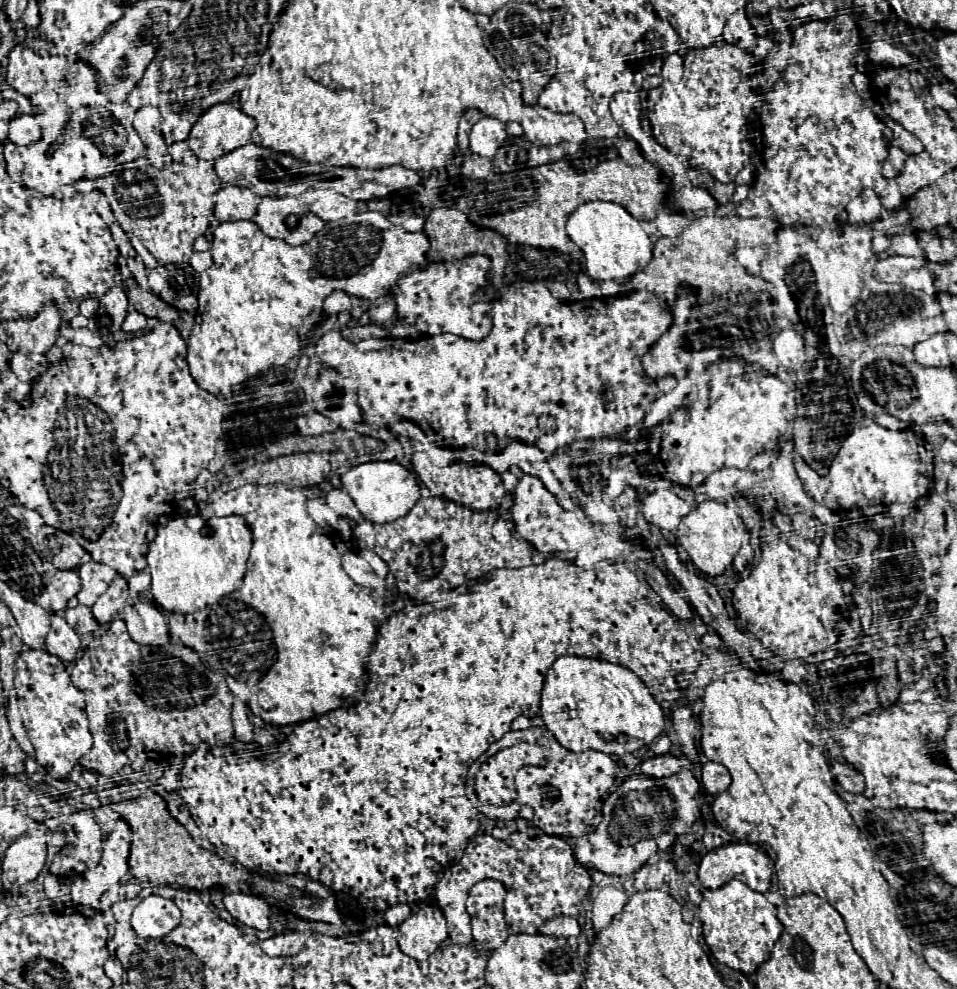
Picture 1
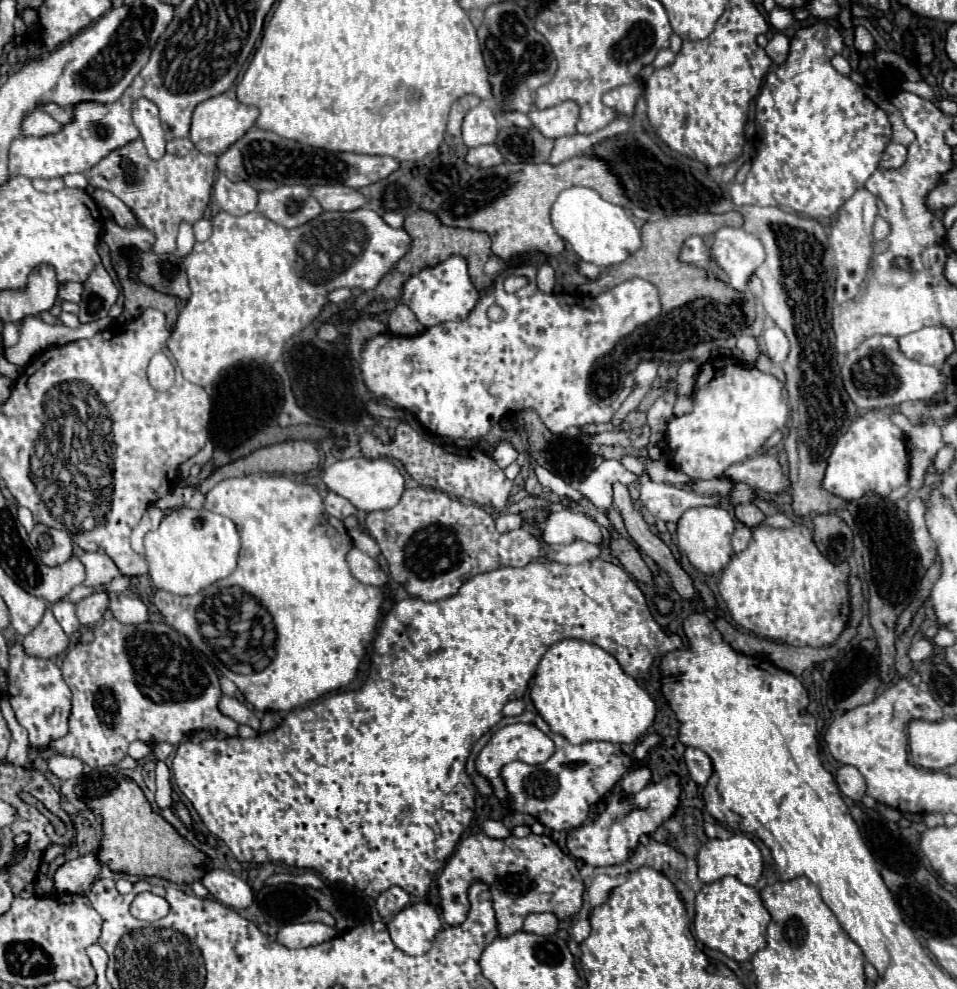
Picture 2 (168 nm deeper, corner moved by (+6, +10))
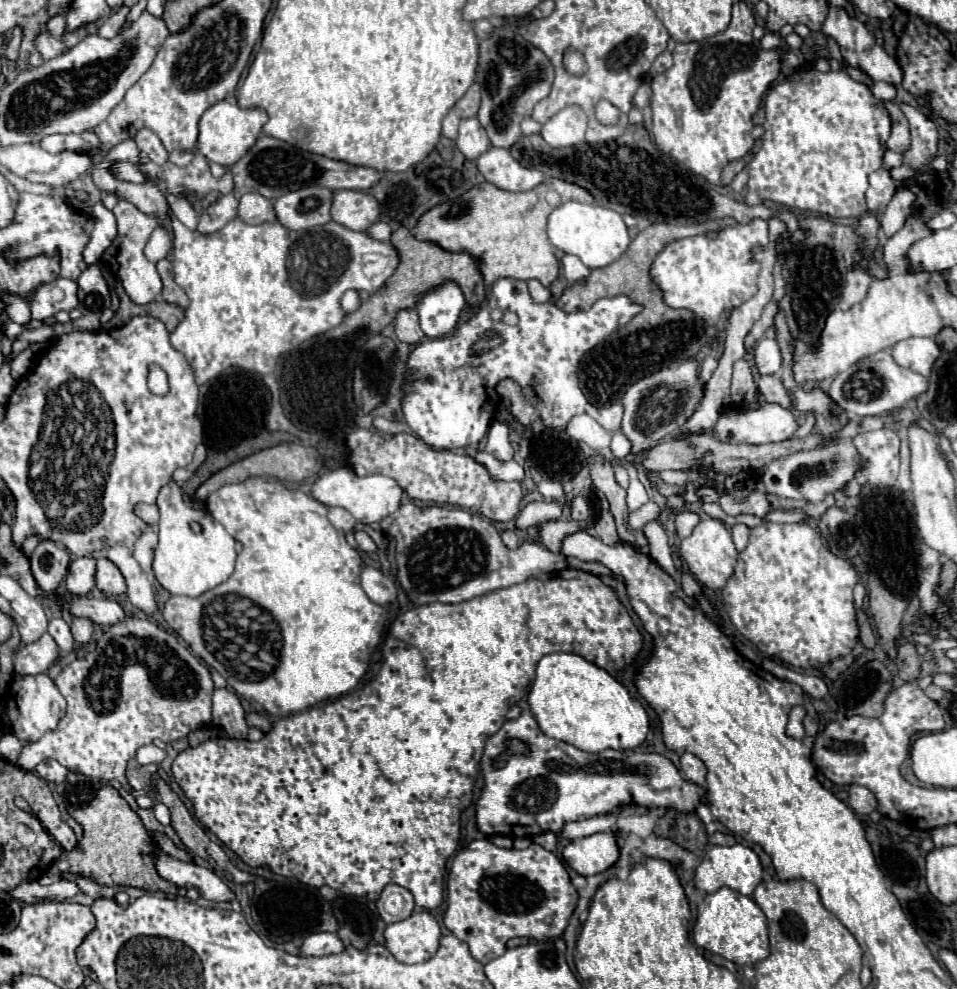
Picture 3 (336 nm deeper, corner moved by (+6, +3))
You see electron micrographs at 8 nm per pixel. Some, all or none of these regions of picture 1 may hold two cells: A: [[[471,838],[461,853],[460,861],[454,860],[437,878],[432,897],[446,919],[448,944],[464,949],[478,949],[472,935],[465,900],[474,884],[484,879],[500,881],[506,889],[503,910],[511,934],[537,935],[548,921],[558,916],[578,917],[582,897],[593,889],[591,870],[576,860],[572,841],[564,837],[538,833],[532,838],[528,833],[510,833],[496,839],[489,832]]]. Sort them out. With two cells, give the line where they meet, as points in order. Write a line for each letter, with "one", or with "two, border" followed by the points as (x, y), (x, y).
A: one

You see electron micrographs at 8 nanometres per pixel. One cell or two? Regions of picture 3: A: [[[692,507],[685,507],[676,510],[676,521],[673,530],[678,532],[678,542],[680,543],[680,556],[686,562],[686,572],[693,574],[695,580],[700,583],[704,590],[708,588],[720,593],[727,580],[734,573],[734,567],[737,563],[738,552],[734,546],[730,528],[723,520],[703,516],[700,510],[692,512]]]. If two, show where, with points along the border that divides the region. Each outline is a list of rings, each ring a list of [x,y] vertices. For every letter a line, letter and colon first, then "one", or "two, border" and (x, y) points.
A: two, border (702, 515), (690, 533), (678, 540)

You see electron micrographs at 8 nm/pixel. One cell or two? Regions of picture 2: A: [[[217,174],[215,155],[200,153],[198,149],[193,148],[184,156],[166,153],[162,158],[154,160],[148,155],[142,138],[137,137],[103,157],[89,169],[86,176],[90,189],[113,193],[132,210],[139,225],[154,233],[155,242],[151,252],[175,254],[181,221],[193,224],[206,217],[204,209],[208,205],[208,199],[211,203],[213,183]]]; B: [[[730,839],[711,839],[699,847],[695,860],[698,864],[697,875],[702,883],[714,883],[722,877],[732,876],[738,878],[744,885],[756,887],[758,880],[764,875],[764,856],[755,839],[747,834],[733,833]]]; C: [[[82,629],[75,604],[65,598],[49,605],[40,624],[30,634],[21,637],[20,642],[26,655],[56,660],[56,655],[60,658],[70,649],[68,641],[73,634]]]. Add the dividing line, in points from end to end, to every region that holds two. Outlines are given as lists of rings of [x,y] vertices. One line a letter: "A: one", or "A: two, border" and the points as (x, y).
A: one
B: one
C: two, border (49, 605), (55, 620), (70, 638)

